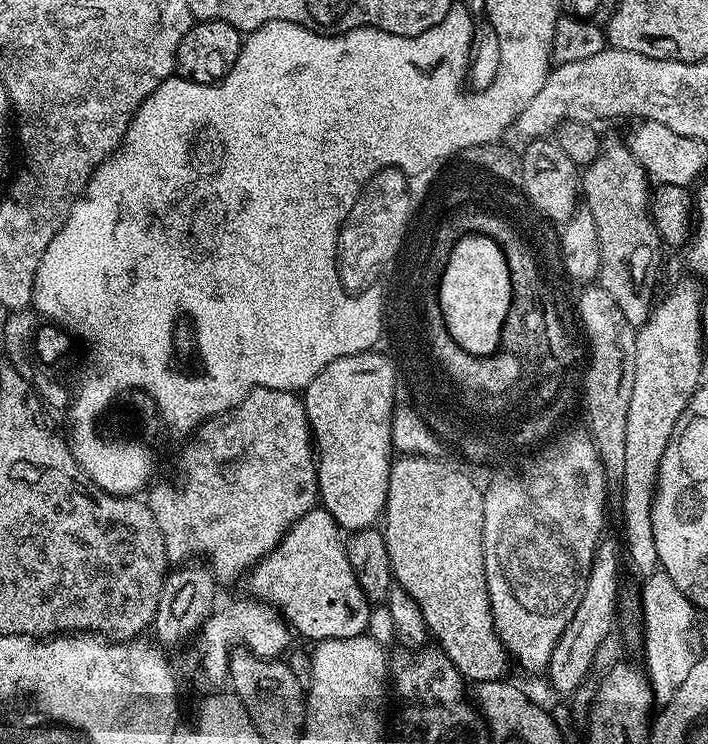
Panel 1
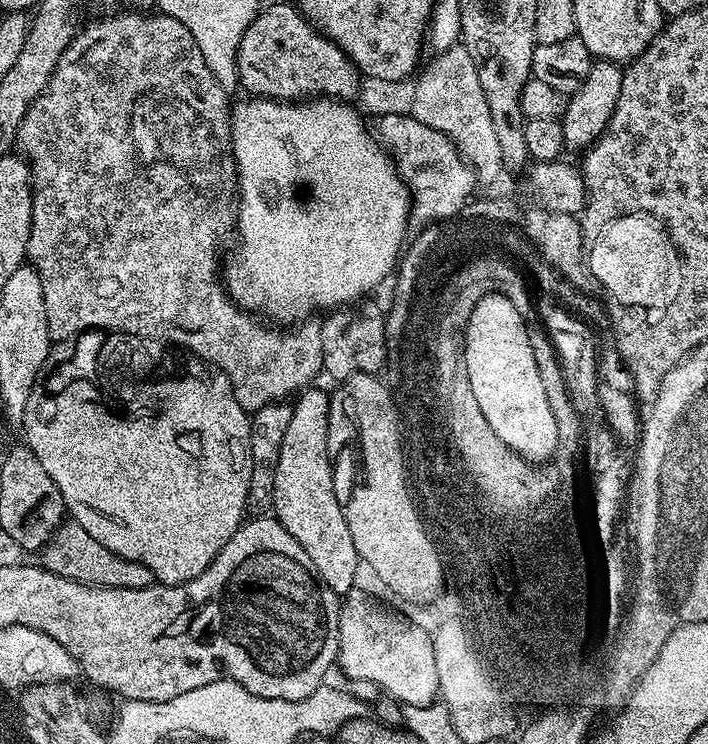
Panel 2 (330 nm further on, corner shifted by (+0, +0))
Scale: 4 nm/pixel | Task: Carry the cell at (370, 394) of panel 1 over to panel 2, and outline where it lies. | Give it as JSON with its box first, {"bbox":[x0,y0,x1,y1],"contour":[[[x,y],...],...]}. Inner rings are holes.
{"bbox":[271,386,362,594],"contour":[[[309,386],[295,397],[290,414],[290,426],[282,438],[282,454],[278,454],[278,470],[274,470],[274,490],[271,511],[276,519],[294,534],[298,546],[310,554],[310,562],[318,574],[338,594],[347,594],[357,587],[356,567],[362,561],[354,550],[350,526],[344,517],[342,500],[336,497],[332,481],[332,460],[328,457],[328,419],[332,401],[329,393]]]}

